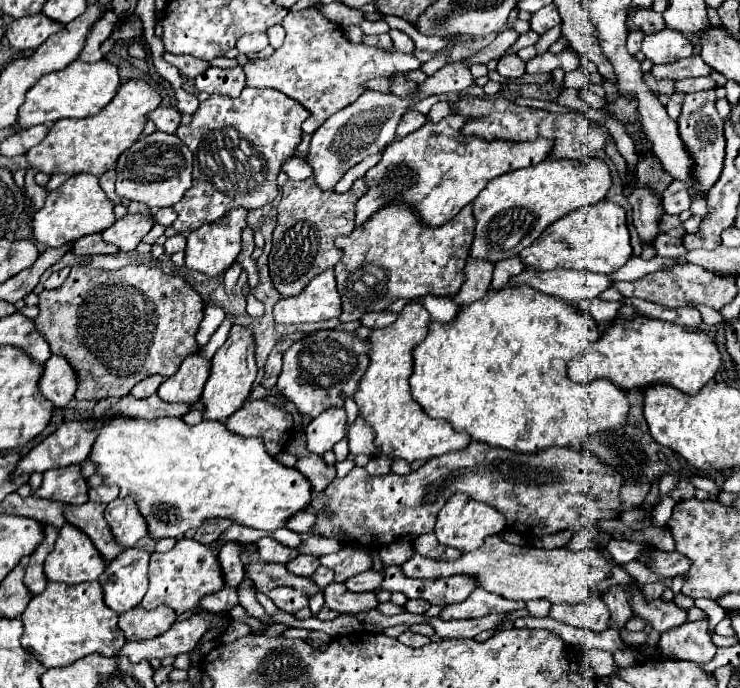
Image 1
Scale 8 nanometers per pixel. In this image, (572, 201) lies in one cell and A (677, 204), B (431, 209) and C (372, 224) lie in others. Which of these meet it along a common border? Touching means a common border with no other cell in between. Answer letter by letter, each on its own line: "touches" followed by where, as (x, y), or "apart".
A: apart
B: touches (506, 173)
C: touches (474, 229)

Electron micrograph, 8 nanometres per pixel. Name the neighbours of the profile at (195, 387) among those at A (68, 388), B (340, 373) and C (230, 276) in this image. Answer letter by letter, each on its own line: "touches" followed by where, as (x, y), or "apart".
A: apart
B: apart
C: apart

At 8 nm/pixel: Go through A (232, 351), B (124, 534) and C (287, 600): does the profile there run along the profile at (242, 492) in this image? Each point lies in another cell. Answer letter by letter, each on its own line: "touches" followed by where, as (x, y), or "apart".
A: touches (214, 420)
B: touches (139, 510)
C: apart

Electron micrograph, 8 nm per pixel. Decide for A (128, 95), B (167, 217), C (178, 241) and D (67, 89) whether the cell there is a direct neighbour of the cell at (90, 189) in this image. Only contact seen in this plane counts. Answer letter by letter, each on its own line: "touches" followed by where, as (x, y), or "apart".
A: touches (85, 172)
B: apart
C: apart
D: apart

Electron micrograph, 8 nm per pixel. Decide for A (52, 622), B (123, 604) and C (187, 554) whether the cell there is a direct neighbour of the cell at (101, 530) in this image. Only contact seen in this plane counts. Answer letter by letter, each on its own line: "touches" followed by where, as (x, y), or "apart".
A: apart
B: touches (117, 556)
C: apart

